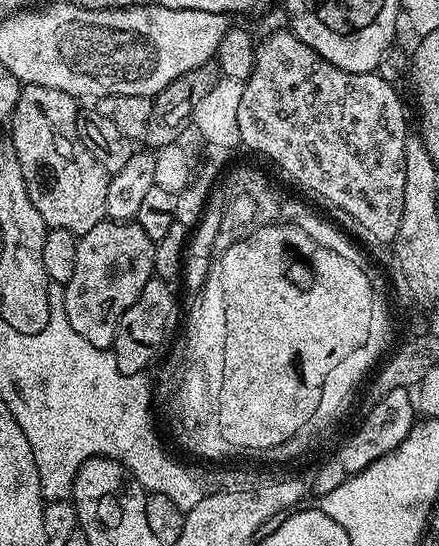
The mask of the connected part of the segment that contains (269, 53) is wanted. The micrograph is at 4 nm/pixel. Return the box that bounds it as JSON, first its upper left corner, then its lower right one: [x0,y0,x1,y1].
[215,28,407,244]

